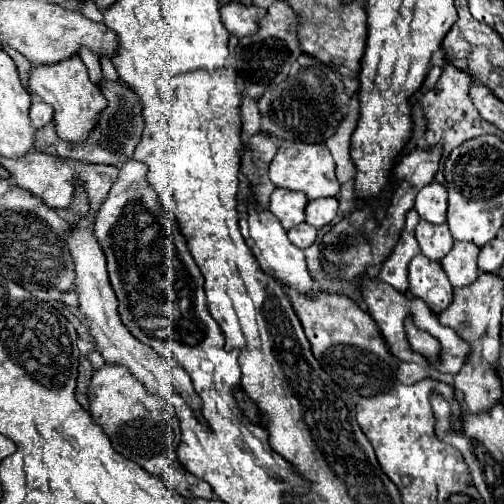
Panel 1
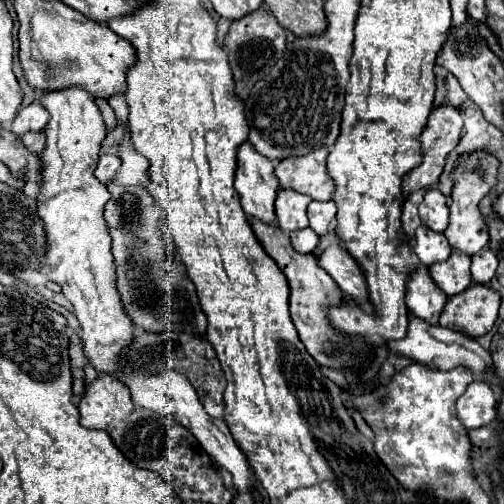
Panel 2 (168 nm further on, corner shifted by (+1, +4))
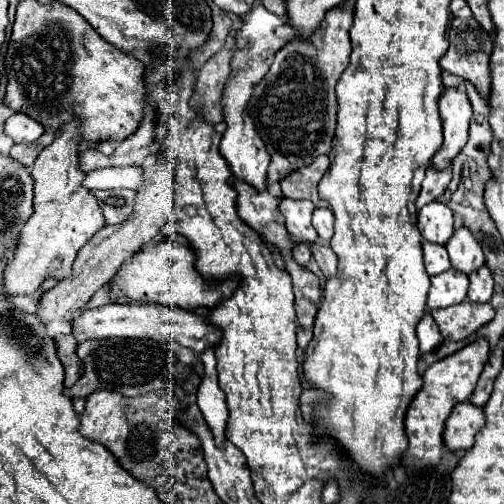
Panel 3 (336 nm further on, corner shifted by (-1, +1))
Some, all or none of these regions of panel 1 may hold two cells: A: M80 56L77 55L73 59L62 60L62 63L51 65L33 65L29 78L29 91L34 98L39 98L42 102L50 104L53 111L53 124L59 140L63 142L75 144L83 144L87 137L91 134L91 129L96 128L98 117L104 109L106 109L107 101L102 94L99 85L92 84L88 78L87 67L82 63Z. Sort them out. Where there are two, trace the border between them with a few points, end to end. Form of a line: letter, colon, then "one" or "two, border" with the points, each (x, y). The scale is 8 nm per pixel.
A: one

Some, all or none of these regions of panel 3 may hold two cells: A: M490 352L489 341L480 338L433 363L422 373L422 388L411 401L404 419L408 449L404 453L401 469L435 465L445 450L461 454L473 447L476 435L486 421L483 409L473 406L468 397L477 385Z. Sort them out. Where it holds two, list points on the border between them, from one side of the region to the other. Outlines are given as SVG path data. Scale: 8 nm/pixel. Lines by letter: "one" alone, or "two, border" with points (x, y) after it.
A: two, border (467, 400), (459, 402), (446, 417), (442, 428), (442, 442), (446, 449)

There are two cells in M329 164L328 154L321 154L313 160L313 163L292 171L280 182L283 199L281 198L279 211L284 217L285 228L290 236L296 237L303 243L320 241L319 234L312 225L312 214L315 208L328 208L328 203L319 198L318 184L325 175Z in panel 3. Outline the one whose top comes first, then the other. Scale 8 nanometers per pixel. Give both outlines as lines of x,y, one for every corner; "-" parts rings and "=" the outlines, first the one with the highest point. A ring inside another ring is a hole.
321,154
313,163
296,169
280,182
283,198
309,200
316,208
328,208
328,203
319,198
318,184
329,167
328,154
=
281,198
279,211
290,236
303,243
320,241
319,234
312,225
315,208
315,204
309,200

